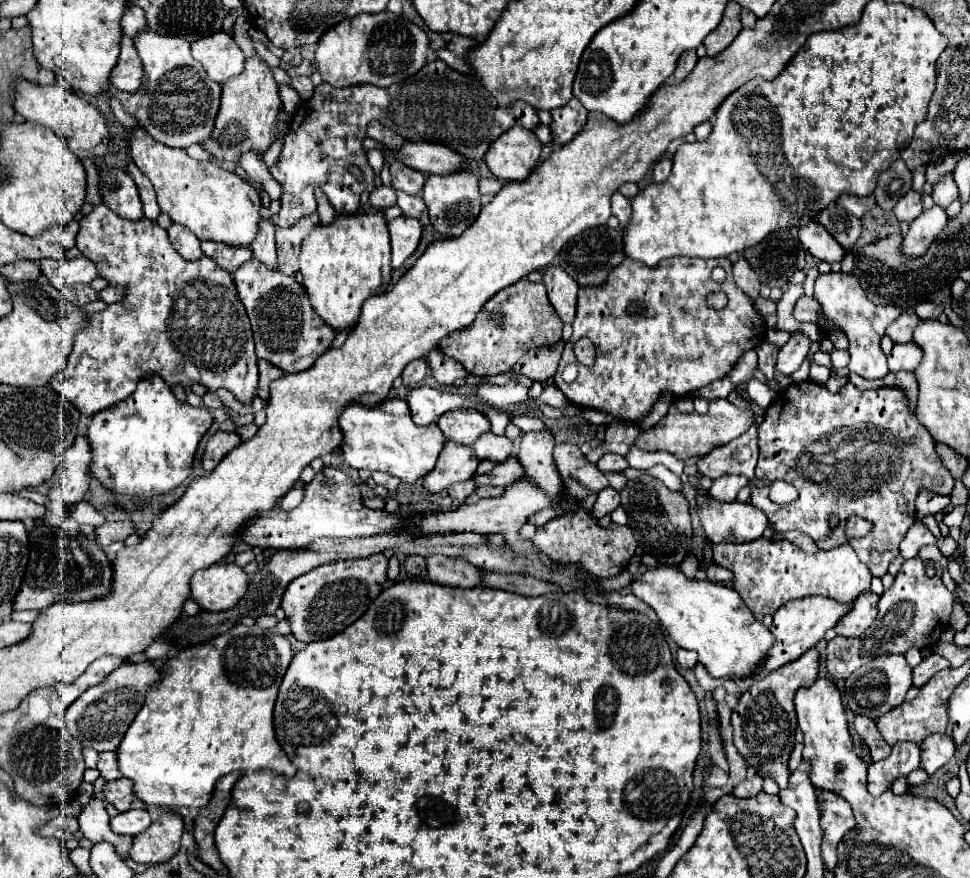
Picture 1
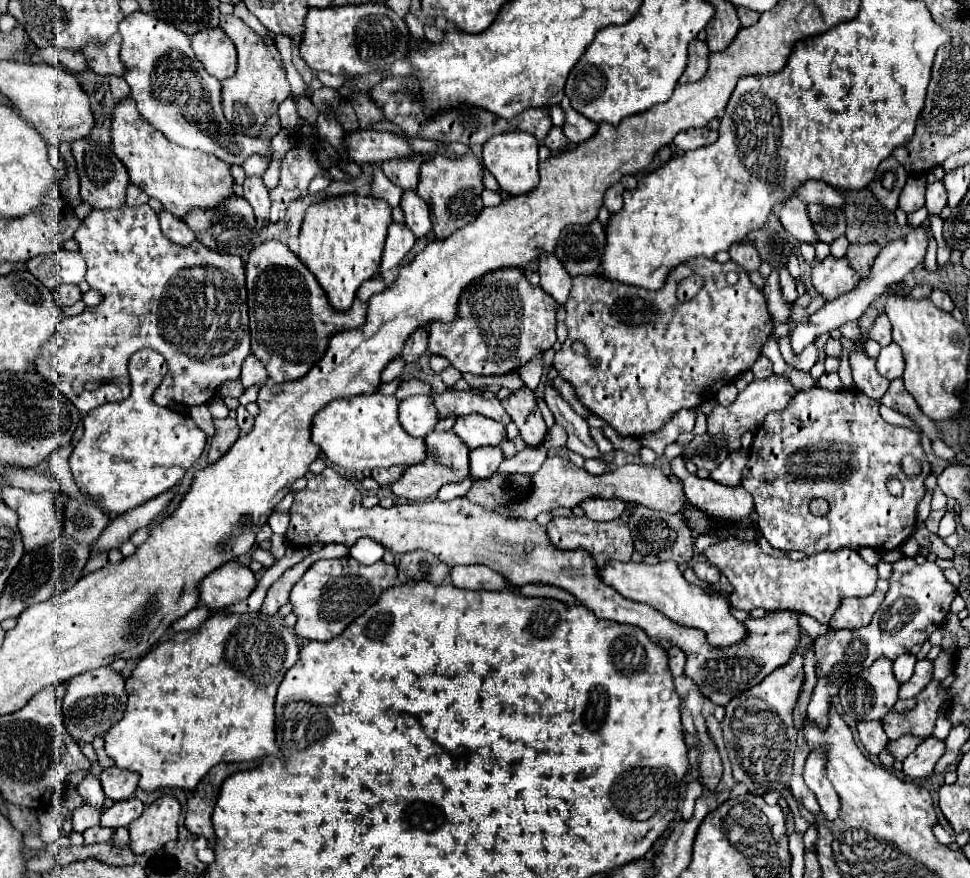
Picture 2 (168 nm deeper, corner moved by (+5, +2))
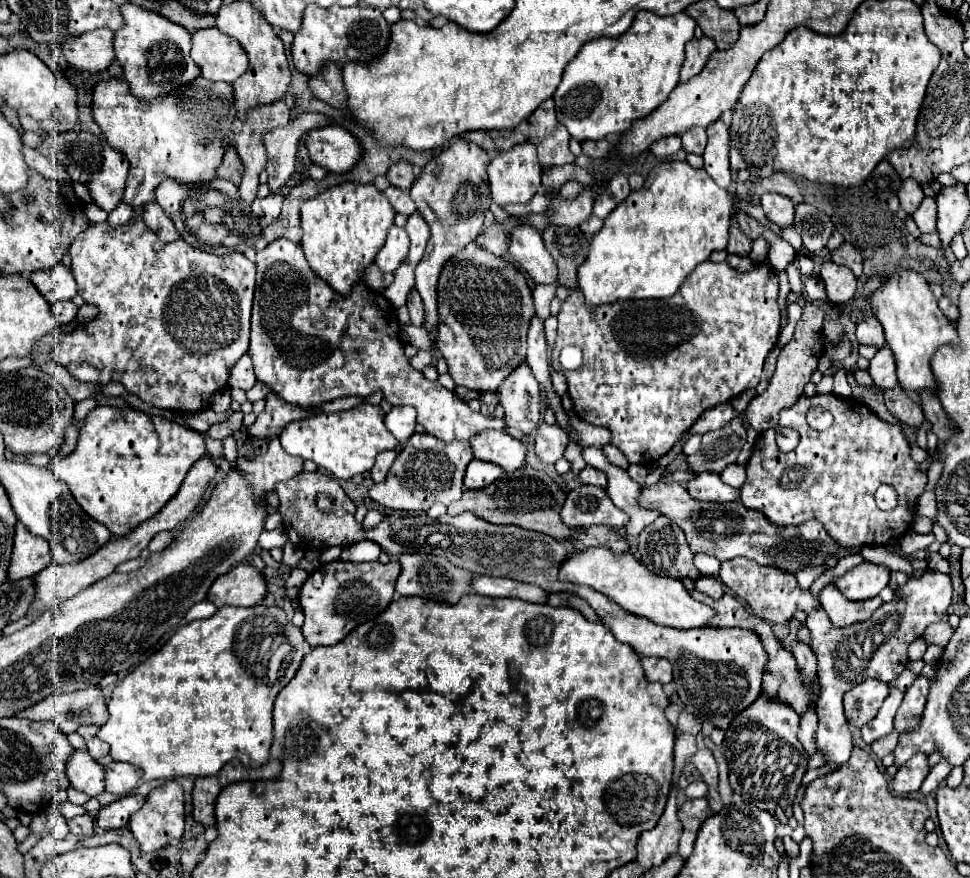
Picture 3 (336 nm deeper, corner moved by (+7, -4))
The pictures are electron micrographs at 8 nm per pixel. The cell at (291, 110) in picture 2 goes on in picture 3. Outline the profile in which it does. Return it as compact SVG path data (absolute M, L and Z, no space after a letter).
M284 101L268 103L254 107L244 117L244 127L236 133L236 151L244 163L244 183L240 185L240 197L248 205L256 199L258 189L258 175L266 167L266 147L264 147L264 133L286 125L290 119L290 109Z

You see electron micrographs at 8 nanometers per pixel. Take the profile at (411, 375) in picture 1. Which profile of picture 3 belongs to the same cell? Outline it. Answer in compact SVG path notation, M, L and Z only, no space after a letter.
M412 289L410 293L408 293L408 303L406 303L406 307L408 307L408 311L410 311L410 323L414 323L414 325L422 325L422 317L424 317L424 305L422 305L422 299L420 299L420 295L418 295L418 291L416 289Z

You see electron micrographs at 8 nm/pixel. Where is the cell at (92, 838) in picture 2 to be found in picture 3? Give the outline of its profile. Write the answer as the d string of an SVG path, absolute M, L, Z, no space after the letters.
M78 815L68 819L68 827L74 835L92 835L94 833L94 823L90 815Z

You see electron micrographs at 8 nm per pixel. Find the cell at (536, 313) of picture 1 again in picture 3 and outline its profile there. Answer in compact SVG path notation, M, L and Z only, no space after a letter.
M476 243L466 245L464 251L458 251L456 257L448 259L438 279L440 325L438 325L436 349L446 357L448 375L454 379L454 383L480 393L496 391L500 381L524 361L524 343L530 317L534 315L532 311L534 301L526 277L508 259L492 255L482 247L476 247Z

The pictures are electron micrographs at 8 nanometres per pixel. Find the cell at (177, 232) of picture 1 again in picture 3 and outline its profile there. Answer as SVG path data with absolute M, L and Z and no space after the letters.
M146 203L142 209L142 221L146 223L146 227L150 227L162 241L176 241L180 237L180 233L176 231L172 219L168 219L168 215L164 213L164 209L158 203Z

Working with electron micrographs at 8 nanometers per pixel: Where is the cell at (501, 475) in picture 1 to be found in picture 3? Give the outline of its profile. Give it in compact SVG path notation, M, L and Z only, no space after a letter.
M540 423L536 431L536 455L542 463L554 465L566 451L568 445L568 435L566 431L560 431L558 425L548 425Z

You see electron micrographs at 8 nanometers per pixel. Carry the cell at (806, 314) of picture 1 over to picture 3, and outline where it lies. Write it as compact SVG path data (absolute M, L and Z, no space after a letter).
M806 303L802 307L802 317L798 319L798 325L796 325L796 331L794 331L794 337L792 341L780 351L780 357L778 357L778 365L776 365L776 371L766 387L766 391L758 397L754 397L746 409L746 415L748 415L748 421L750 425L762 433L766 429L772 429L778 425L778 415L782 409L788 409L792 407L798 397L802 395L804 391L804 385L810 381L810 375L816 371L818 367L818 361L820 357L824 355L824 339L822 339L822 325L824 325L824 311L814 305L814 303Z

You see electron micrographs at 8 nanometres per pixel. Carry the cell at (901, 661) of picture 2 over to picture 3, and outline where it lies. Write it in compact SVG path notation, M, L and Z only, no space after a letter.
M892 689L888 699L884 701L884 705L880 707L878 715L862 727L862 739L866 741L866 745L872 745L876 739L882 739L886 735L892 733L892 721L894 721L894 713L898 709L898 705L902 703L904 693L898 689Z

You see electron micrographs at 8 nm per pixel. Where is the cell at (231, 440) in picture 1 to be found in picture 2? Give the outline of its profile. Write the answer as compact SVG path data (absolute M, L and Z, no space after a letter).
M226 417L226 419L216 419L214 421L216 425L216 433L214 437L210 439L210 449L208 449L208 463L214 463L218 461L232 445L234 441L238 439L238 425L234 419Z

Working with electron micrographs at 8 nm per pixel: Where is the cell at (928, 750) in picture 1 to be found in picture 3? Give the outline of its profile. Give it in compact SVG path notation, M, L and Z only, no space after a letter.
M914 755L900 767L900 771L894 775L892 789L898 795L906 795L912 791L918 791L922 781L926 779L930 767L928 767L928 757L926 755Z

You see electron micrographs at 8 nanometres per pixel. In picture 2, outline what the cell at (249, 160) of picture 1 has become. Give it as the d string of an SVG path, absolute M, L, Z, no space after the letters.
M142 11L124 17L118 31L122 35L122 61L128 69L126 83L130 85L130 97L136 101L140 115L170 143L216 155L230 165L242 165L250 155L272 161L270 140L230 131L222 115L220 81L210 77L194 57L186 33Z

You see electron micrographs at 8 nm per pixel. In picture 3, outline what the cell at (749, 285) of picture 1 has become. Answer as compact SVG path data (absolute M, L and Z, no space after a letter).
M738 223L730 225L730 239L728 239L728 253L736 253L736 255L748 255L752 249L752 241L750 237L746 237L742 233L742 229L738 227Z

